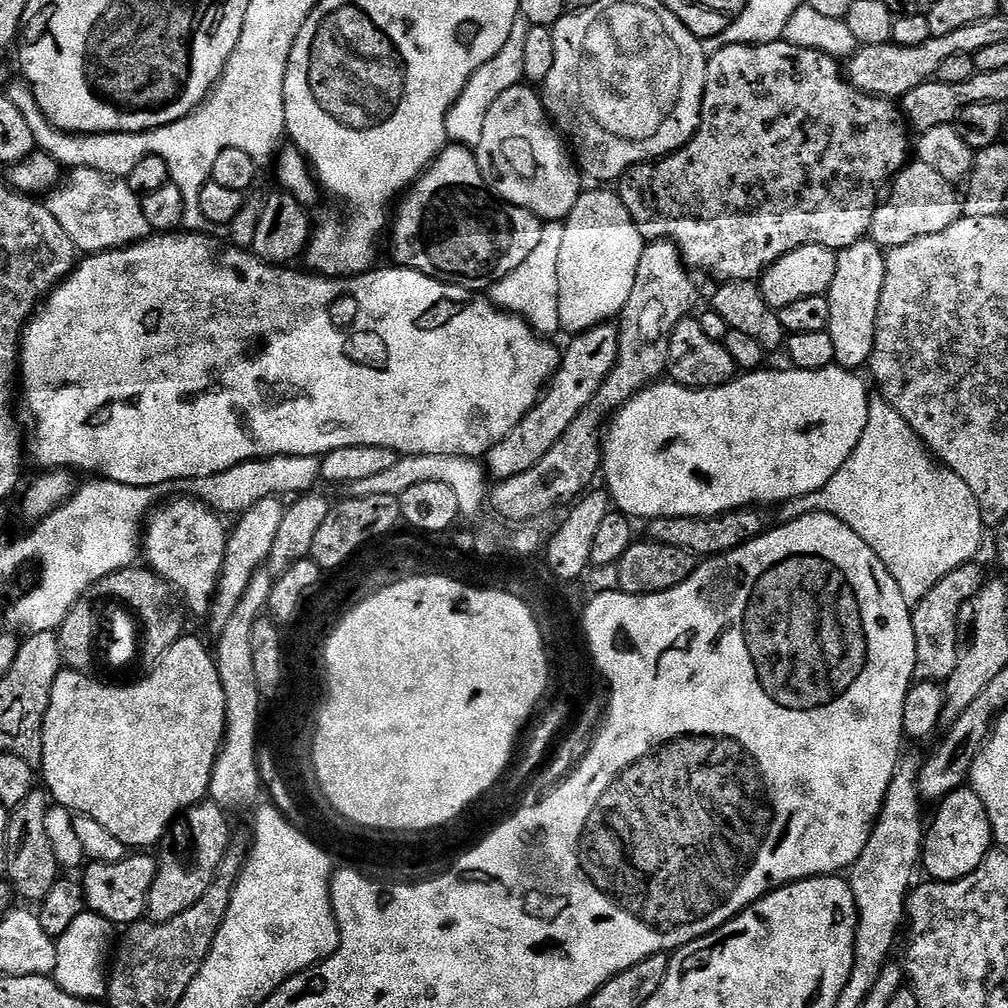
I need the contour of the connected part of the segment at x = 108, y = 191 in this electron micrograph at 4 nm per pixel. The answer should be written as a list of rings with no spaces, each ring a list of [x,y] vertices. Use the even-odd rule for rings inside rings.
[[[85,168],[71,169],[66,180],[67,178],[69,184],[61,183],[47,197],[46,203],[58,226],[62,226],[70,242],[81,253],[109,252],[148,239],[150,229],[146,216],[142,214],[141,197],[130,190],[127,179],[107,176],[98,170]]]

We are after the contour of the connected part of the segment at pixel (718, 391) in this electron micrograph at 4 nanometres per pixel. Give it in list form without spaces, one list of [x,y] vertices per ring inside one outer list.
[[[839,366],[830,368],[823,368],[821,372],[802,372],[799,370],[787,370],[788,372],[768,372],[769,370],[761,370],[758,372],[750,372],[741,375],[739,378],[731,380],[726,386],[718,386],[717,388],[683,388],[680,384],[673,384],[671,382],[656,382],[644,389],[644,391],[632,397],[623,408],[619,409],[611,417],[610,423],[606,428],[606,435],[602,440],[602,480],[606,485],[606,491],[610,497],[611,503],[615,505],[619,511],[623,512],[629,518],[637,518],[641,516],[644,522],[650,520],[657,520],[663,516],[721,516],[727,512],[733,512],[739,508],[751,508],[753,506],[779,506],[785,500],[793,500],[799,496],[806,494],[814,494],[818,490],[822,490],[822,486],[826,486],[826,482],[830,482],[830,478],[834,478],[834,474],[838,474],[838,470],[842,470],[842,462],[846,462],[846,458],[850,458],[850,454],[854,454],[854,446],[858,446],[858,438],[862,438],[862,430],[866,430],[866,422],[868,421],[868,402],[870,399],[870,391],[859,380],[857,373],[852,370],[845,370]]]

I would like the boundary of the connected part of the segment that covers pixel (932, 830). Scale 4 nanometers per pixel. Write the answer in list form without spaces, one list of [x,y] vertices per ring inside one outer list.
[[[970,786],[956,788],[943,800],[939,801],[936,817],[930,820],[924,837],[924,851],[922,853],[922,868],[929,872],[931,879],[936,882],[951,882],[966,878],[986,858],[988,852],[993,851],[994,837],[992,823],[986,814],[986,806],[982,806],[982,798]]]

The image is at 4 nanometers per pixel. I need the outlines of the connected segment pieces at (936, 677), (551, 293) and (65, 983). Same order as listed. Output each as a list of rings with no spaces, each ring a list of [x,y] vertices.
[[[979,563],[964,564],[958,570],[946,574],[922,602],[912,608],[912,625],[914,626],[914,646],[916,647],[916,675],[920,682],[946,682],[958,666],[958,654],[962,637],[960,635],[960,608],[978,594],[986,582],[986,575],[979,568]]]
[[[545,221],[543,223],[543,230],[541,241],[538,242],[536,249],[526,258],[522,265],[518,266],[515,271],[511,271],[506,278],[500,279],[498,282],[492,284],[488,290],[489,300],[496,305],[501,311],[510,312],[513,315],[523,317],[529,325],[545,338],[555,337],[555,333],[561,331],[561,319],[558,311],[558,259],[559,251],[562,250],[562,237],[565,233],[563,221],[557,222]]]
[[[85,910],[84,913],[70,925],[70,930],[66,930],[66,934],[62,934],[56,940],[56,970],[54,979],[56,985],[62,990],[66,990],[66,994],[70,994],[75,1000],[95,1000],[100,1002],[107,997],[108,977],[110,975],[110,949],[114,944],[112,932],[114,932],[114,925],[112,925],[110,921],[99,916],[97,912]]]

